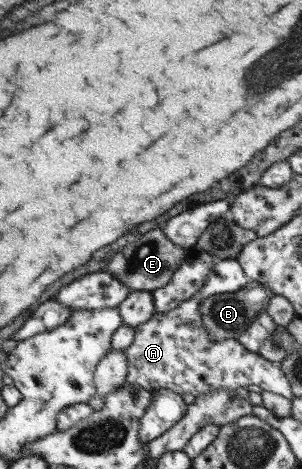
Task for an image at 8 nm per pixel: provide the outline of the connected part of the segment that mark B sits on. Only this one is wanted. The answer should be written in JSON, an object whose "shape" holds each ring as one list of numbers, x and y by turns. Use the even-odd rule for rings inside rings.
{"shape":[[251,281,238,292,222,293,209,296,200,305,203,313,203,324,207,334,214,341,223,341,227,338,239,339,246,333,251,323,260,315,260,311,268,310,270,300,275,292,272,287,264,285,260,281]]}

